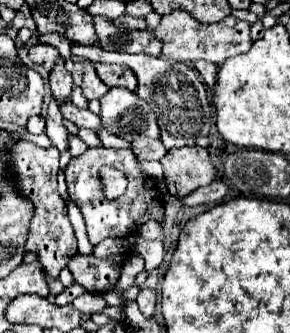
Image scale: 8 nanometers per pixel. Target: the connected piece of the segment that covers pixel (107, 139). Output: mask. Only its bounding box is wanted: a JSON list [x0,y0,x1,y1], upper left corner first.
[96,129,130,149]

